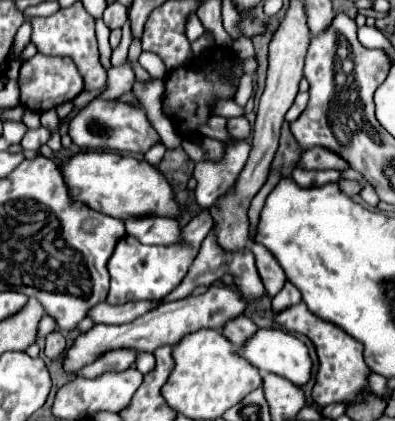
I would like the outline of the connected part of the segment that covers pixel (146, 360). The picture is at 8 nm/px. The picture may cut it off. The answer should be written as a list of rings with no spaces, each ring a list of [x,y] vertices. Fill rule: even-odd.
[[[139,352],[139,354],[137,354],[135,368],[137,368],[141,374],[147,374],[147,372],[153,368],[153,364],[155,364],[153,354],[149,354],[149,352]]]

